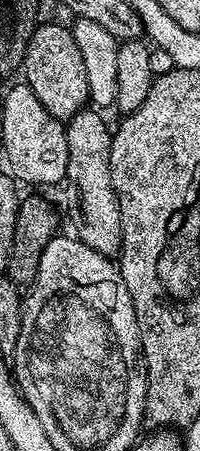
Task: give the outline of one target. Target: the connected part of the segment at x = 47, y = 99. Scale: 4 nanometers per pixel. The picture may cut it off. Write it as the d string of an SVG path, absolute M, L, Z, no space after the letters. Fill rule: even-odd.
M39 23L27 41L27 49L23 52L21 73L24 73L26 84L30 85L33 95L41 99L41 107L49 111L64 123L71 120L82 109L88 108L91 92L89 79L85 76L85 63L81 59L81 51L77 47L77 39L73 39L70 28L60 23Z

